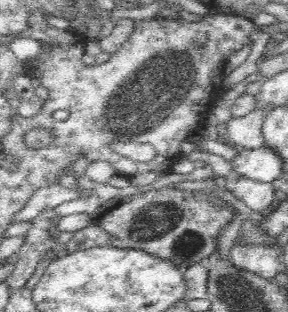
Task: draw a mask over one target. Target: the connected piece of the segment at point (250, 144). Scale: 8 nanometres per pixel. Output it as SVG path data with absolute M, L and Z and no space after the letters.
M256 108L246 117L231 119L226 126L225 135L230 142L241 146L241 150L255 150L264 145L263 123L263 109Z

